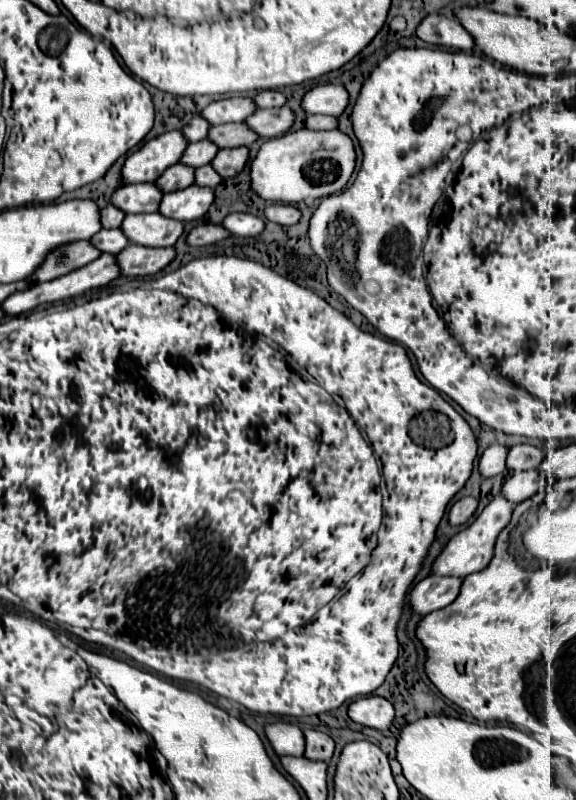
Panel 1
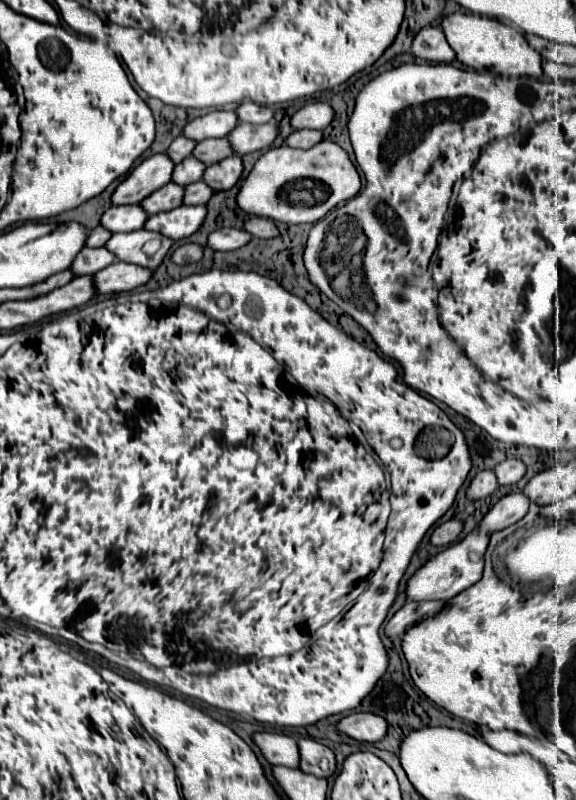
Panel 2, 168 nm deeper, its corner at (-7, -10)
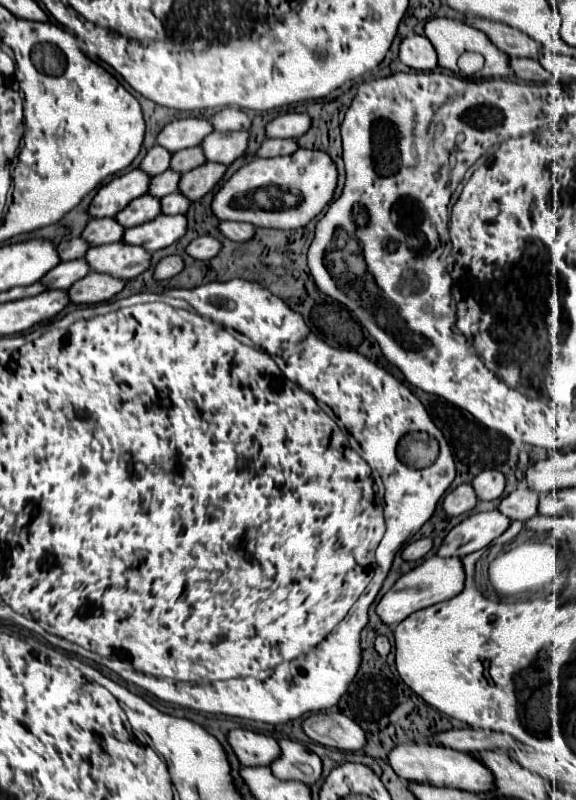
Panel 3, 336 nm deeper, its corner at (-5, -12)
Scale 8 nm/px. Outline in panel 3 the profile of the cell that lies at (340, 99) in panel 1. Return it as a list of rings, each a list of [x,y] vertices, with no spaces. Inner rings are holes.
[[[307,112],[283,114],[265,126],[267,138],[299,138],[311,128],[311,116]]]

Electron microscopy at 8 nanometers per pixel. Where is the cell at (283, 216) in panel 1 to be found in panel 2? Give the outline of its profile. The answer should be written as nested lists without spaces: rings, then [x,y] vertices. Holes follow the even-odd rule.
[[[249,218],[249,220],[245,220],[243,228],[253,238],[275,238],[279,234],[275,222],[267,220],[267,218]]]

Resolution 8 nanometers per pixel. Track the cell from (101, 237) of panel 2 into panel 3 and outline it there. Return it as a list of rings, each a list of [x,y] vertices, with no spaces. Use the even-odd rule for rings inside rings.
[[[71,238],[71,240],[63,240],[57,248],[59,248],[59,256],[61,256],[61,260],[65,262],[65,260],[83,258],[89,246],[91,246],[91,244],[89,244],[87,240],[83,240],[83,238]]]

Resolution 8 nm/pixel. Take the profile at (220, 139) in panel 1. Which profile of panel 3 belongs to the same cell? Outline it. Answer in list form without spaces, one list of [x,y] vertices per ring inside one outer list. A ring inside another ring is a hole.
[[[193,146],[193,148],[185,148],[185,150],[179,150],[173,154],[171,158],[171,168],[177,170],[177,172],[189,172],[193,168],[199,168],[207,162],[205,154],[203,154],[203,148],[199,146]]]

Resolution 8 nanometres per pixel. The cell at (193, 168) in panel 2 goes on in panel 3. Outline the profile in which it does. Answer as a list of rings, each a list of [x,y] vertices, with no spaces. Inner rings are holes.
[[[167,170],[167,172],[159,174],[159,176],[153,176],[149,194],[163,198],[163,196],[167,196],[171,192],[177,192],[179,190],[179,180],[181,180],[181,172],[175,172],[175,170]]]

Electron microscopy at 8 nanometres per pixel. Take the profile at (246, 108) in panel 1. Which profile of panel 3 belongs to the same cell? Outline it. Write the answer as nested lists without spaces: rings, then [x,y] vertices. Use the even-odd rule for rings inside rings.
[[[183,118],[169,122],[161,134],[157,136],[157,144],[171,152],[179,152],[183,148],[199,146],[207,134],[213,132],[211,120],[201,118]]]

